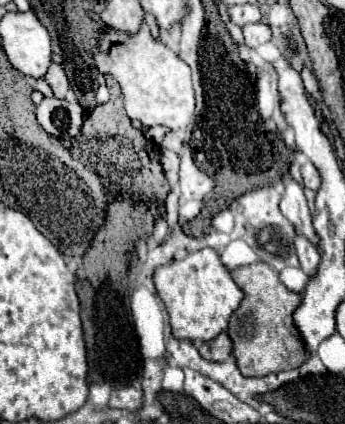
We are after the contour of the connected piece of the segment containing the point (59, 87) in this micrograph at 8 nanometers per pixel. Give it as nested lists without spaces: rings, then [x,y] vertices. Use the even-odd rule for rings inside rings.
[[[50,64],[50,68],[48,68],[44,80],[48,82],[48,86],[52,88],[52,92],[54,92],[56,98],[67,100],[66,97],[70,90],[72,90],[72,87],[68,84],[68,78],[66,78],[62,66],[58,66],[58,64]]]

